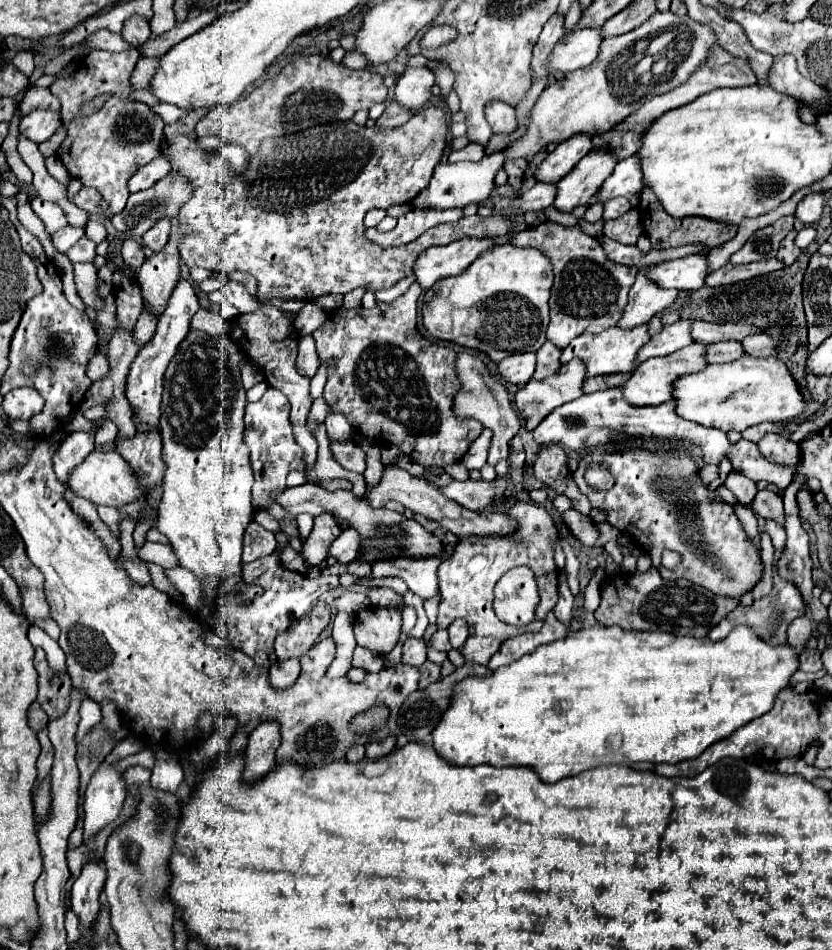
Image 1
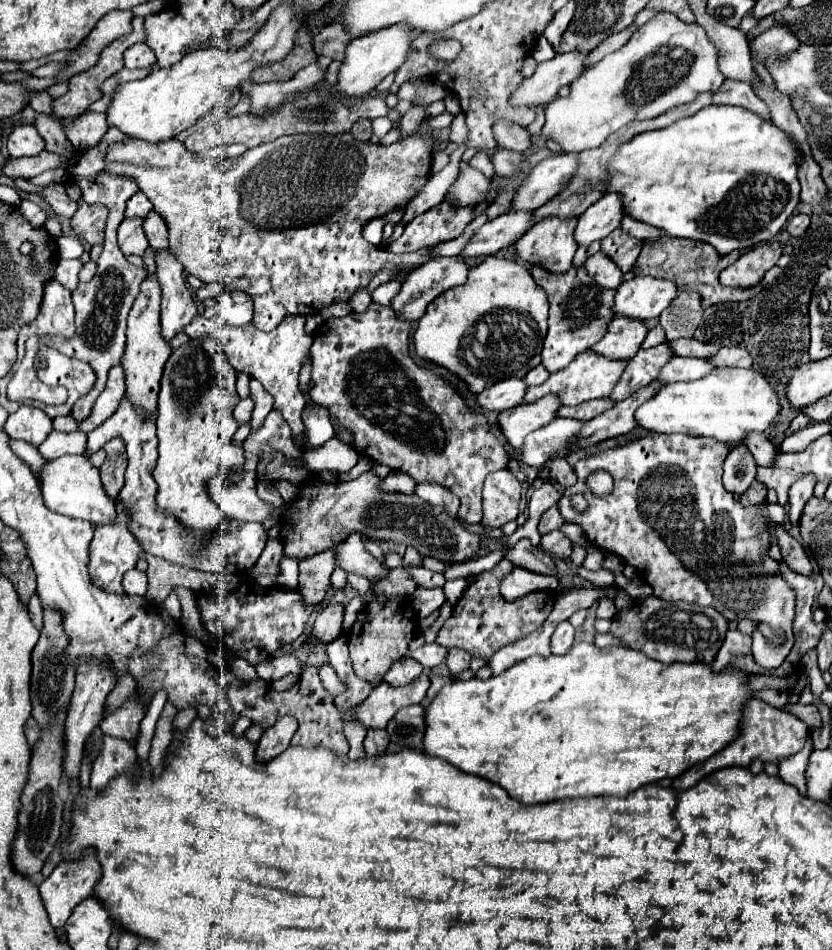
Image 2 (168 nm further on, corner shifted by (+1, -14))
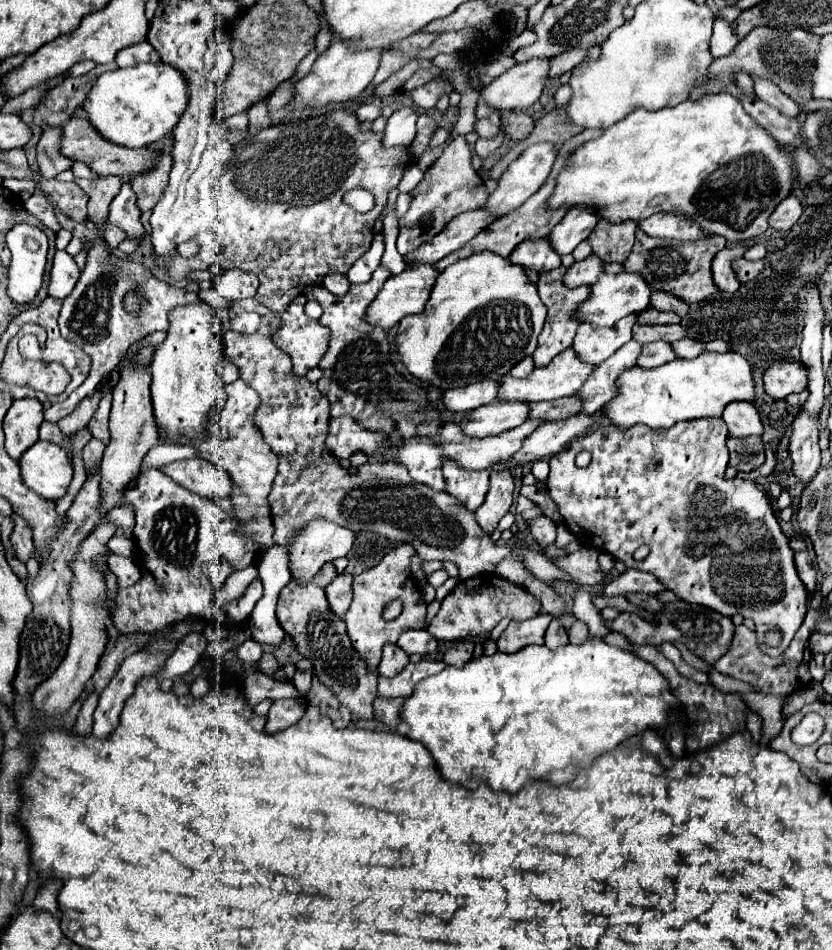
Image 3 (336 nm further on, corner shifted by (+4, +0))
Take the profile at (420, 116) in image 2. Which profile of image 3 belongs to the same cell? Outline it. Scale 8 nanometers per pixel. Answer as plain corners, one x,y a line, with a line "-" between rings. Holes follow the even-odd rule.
402,107
394,111
384,131
384,139
382,139
384,147
410,145
416,135
416,119
418,119
418,113
412,107

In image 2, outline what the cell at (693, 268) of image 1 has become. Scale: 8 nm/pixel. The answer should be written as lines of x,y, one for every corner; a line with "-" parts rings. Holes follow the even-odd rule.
633,277
623,281
617,287
615,303
611,307
613,317
627,317
649,321
661,315
663,309
679,295
679,289
673,281
655,279
655,277

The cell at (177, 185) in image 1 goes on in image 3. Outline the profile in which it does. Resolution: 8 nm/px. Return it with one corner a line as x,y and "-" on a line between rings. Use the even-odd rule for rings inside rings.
108,223
108,225
106,225
104,239
106,239
108,247
116,249
116,247
118,247
118,245
124,241
124,237
126,237
126,233
124,233
120,227
116,227
116,225
112,225
112,223

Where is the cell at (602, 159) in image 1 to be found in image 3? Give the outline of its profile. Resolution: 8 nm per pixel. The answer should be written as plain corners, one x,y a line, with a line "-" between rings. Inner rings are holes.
548,237
526,239
510,253
510,261
532,271
550,271
560,267
560,255
554,251

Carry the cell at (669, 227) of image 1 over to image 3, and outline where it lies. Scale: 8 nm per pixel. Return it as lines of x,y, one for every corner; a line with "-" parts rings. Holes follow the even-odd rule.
636,229
636,243
632,247
632,253
624,261
624,271
644,273
654,291
670,291
686,303
698,303
720,291
712,279
710,265
712,257
720,249
724,249
724,245
726,239
716,235
698,241
658,241
656,237
650,237
644,231

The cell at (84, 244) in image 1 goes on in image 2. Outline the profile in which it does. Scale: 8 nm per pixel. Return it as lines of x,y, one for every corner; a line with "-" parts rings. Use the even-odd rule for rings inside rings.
59,259
57,263
57,271
55,271
55,281
65,287
67,291
75,291
77,283
79,283
79,269
83,267
83,263
79,259
71,259
71,261
65,261
65,259

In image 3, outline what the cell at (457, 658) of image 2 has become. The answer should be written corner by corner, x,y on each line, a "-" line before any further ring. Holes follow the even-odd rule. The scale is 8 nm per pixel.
458,641
458,643
450,645
448,651
444,653
444,663
454,665
454,667
462,667
466,661
472,659
472,651
474,651
472,641

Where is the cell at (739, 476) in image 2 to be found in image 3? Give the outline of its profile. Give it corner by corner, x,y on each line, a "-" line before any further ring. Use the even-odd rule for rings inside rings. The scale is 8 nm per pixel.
746,437
746,439
728,439
730,451
730,467
738,471
752,471
764,463
764,445
760,437

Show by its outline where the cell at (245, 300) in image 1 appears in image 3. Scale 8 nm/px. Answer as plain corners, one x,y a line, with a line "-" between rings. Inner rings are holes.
228,269
221,275
214,276
211,281
213,288
226,301
254,297
258,289
258,279
244,269

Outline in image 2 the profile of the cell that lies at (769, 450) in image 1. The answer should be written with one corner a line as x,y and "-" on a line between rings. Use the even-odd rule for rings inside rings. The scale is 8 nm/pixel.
751,433
747,435
747,439
741,439
741,443
751,451
757,465
771,465
779,455
777,447
771,443
769,437
765,437
765,433

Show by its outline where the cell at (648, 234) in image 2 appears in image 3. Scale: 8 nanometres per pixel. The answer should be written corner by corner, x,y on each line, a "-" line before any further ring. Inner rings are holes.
654,213
648,219
638,221
638,227
650,235
650,237
662,237
662,239
702,239
708,233
704,233
698,225
692,225
686,217
676,217
668,213

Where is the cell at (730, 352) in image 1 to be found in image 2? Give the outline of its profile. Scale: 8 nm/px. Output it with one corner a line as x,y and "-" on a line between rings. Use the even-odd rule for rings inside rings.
673,357
667,365
663,365
663,371
659,373
657,381
667,385
675,381
695,381
705,377
711,369
715,369
707,359
695,359
695,357

